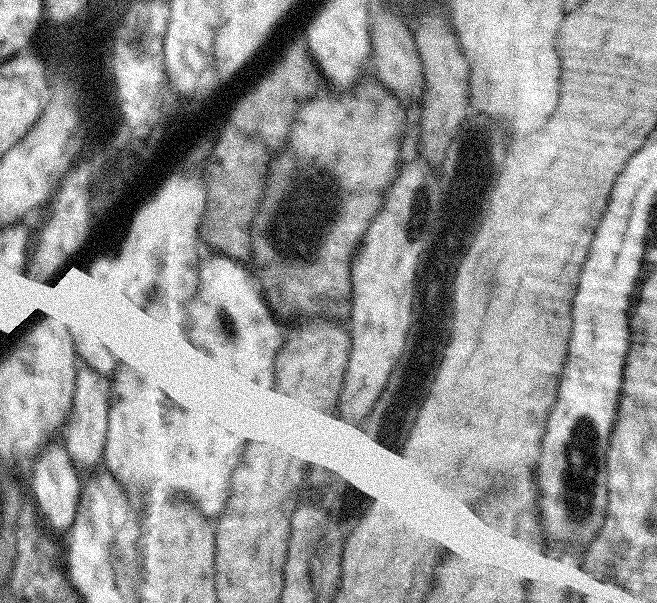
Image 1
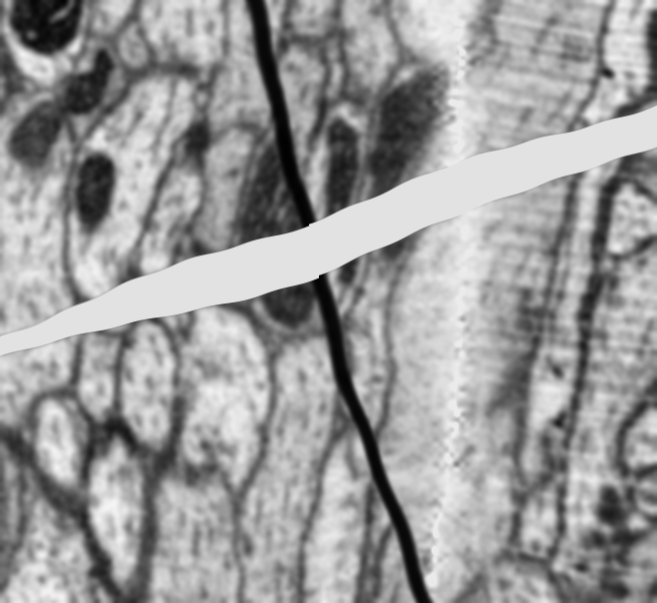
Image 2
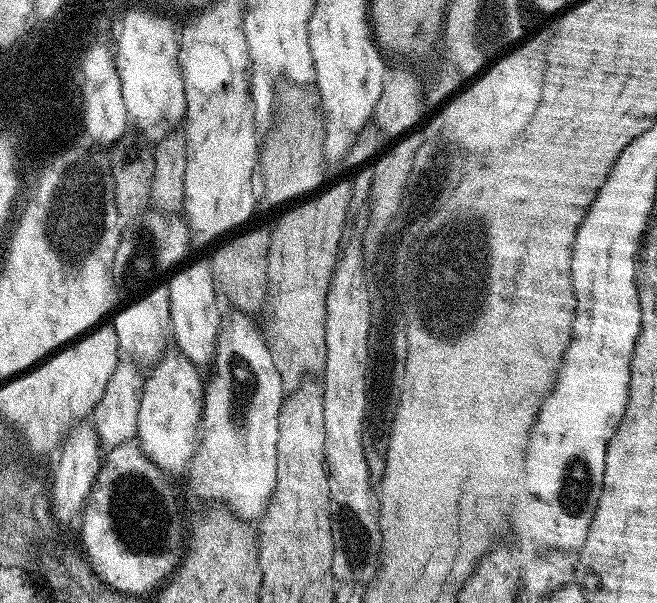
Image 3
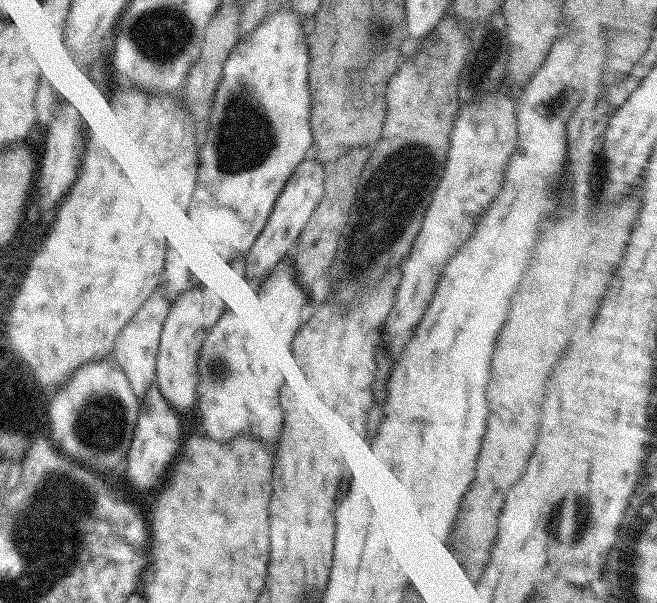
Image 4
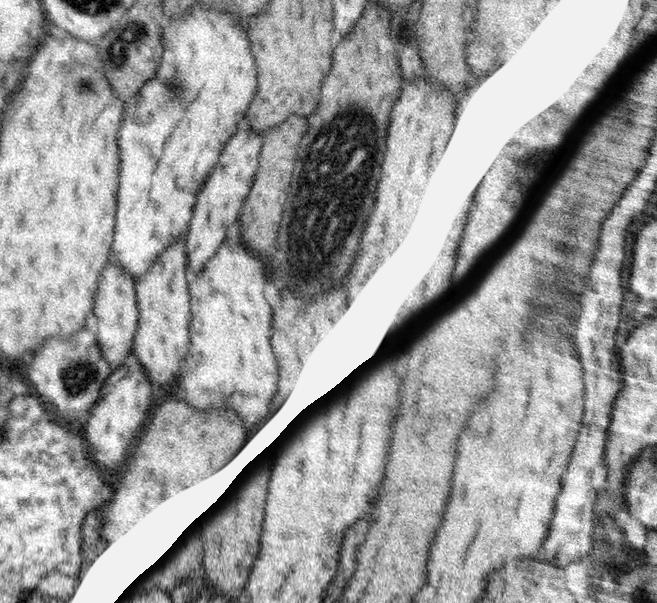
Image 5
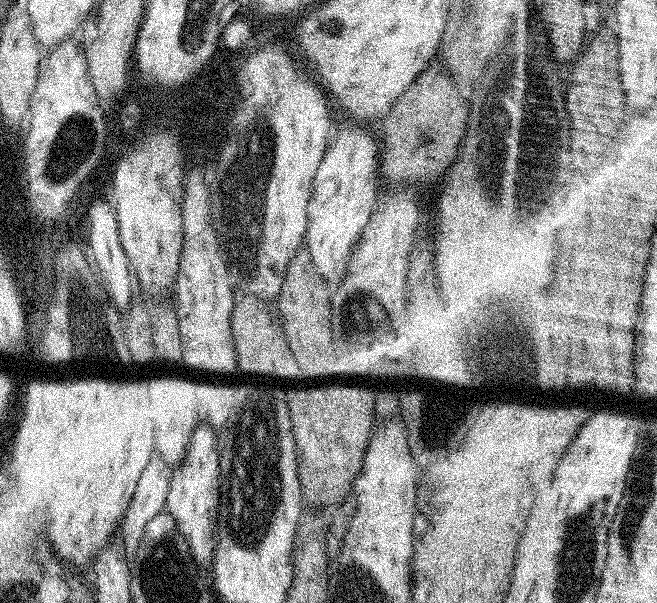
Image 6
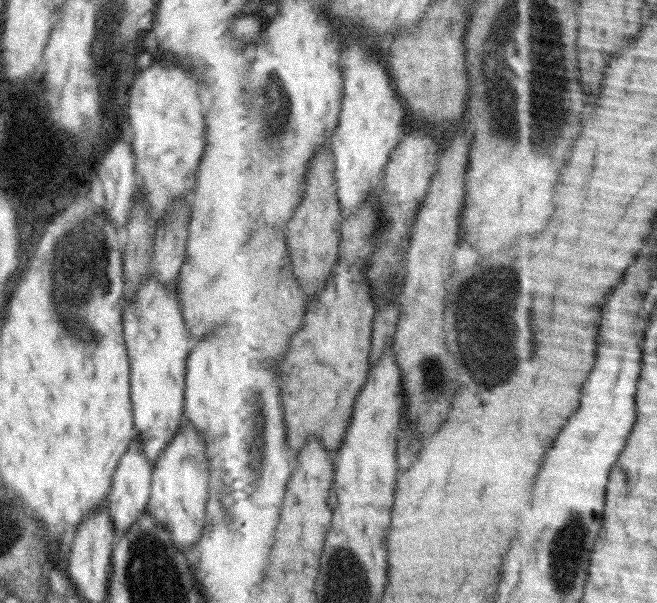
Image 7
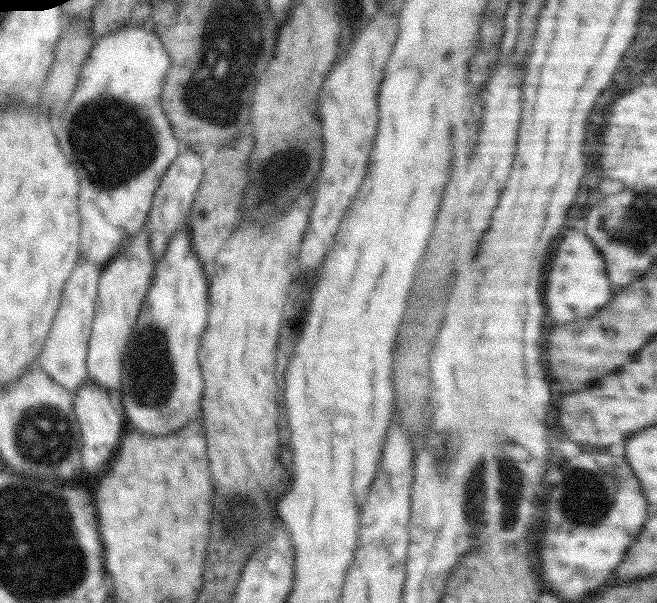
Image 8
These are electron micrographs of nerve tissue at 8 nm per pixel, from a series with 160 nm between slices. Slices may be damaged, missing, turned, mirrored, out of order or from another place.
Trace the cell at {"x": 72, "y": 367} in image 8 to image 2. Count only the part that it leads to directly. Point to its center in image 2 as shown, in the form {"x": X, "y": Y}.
{"x": 98, "y": 359}

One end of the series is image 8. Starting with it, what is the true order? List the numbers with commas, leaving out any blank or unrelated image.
8, 4, 5, 2, 1, 3, 7, 6

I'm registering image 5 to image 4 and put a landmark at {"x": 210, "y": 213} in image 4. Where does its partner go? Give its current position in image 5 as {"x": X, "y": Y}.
{"x": 143, "y": 143}

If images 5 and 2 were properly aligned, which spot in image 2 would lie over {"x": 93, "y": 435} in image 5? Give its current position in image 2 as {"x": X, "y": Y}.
{"x": 91, "y": 482}

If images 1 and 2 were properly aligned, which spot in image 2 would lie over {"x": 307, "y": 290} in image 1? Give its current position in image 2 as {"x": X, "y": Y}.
{"x": 301, "y": 347}

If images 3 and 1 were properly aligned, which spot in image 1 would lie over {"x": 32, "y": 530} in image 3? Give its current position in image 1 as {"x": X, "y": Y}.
{"x": 23, "y": 587}

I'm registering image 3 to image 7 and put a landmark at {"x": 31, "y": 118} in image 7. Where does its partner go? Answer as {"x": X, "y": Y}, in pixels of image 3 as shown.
{"x": 21, "y": 105}

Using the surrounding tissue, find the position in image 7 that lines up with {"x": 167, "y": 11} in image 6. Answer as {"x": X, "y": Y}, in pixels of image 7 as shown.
{"x": 187, "y": 23}

